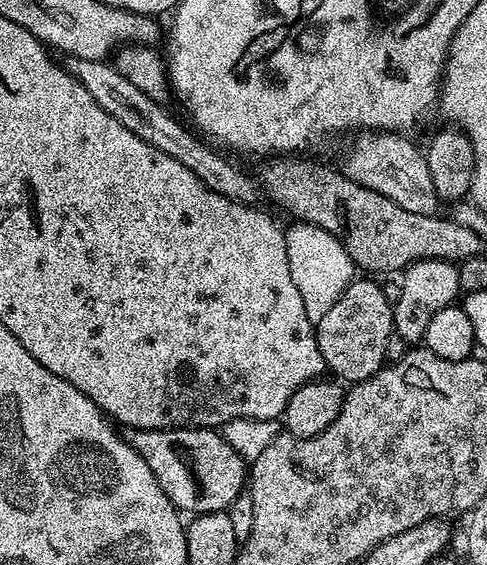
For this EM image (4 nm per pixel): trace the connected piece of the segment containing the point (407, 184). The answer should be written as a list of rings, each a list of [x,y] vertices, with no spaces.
[[[359,132],[354,135],[355,143],[343,154],[341,169],[345,177],[381,192],[393,204],[401,204],[409,212],[435,214],[441,200],[437,188],[433,188],[433,176],[429,176],[426,153],[399,132]]]

